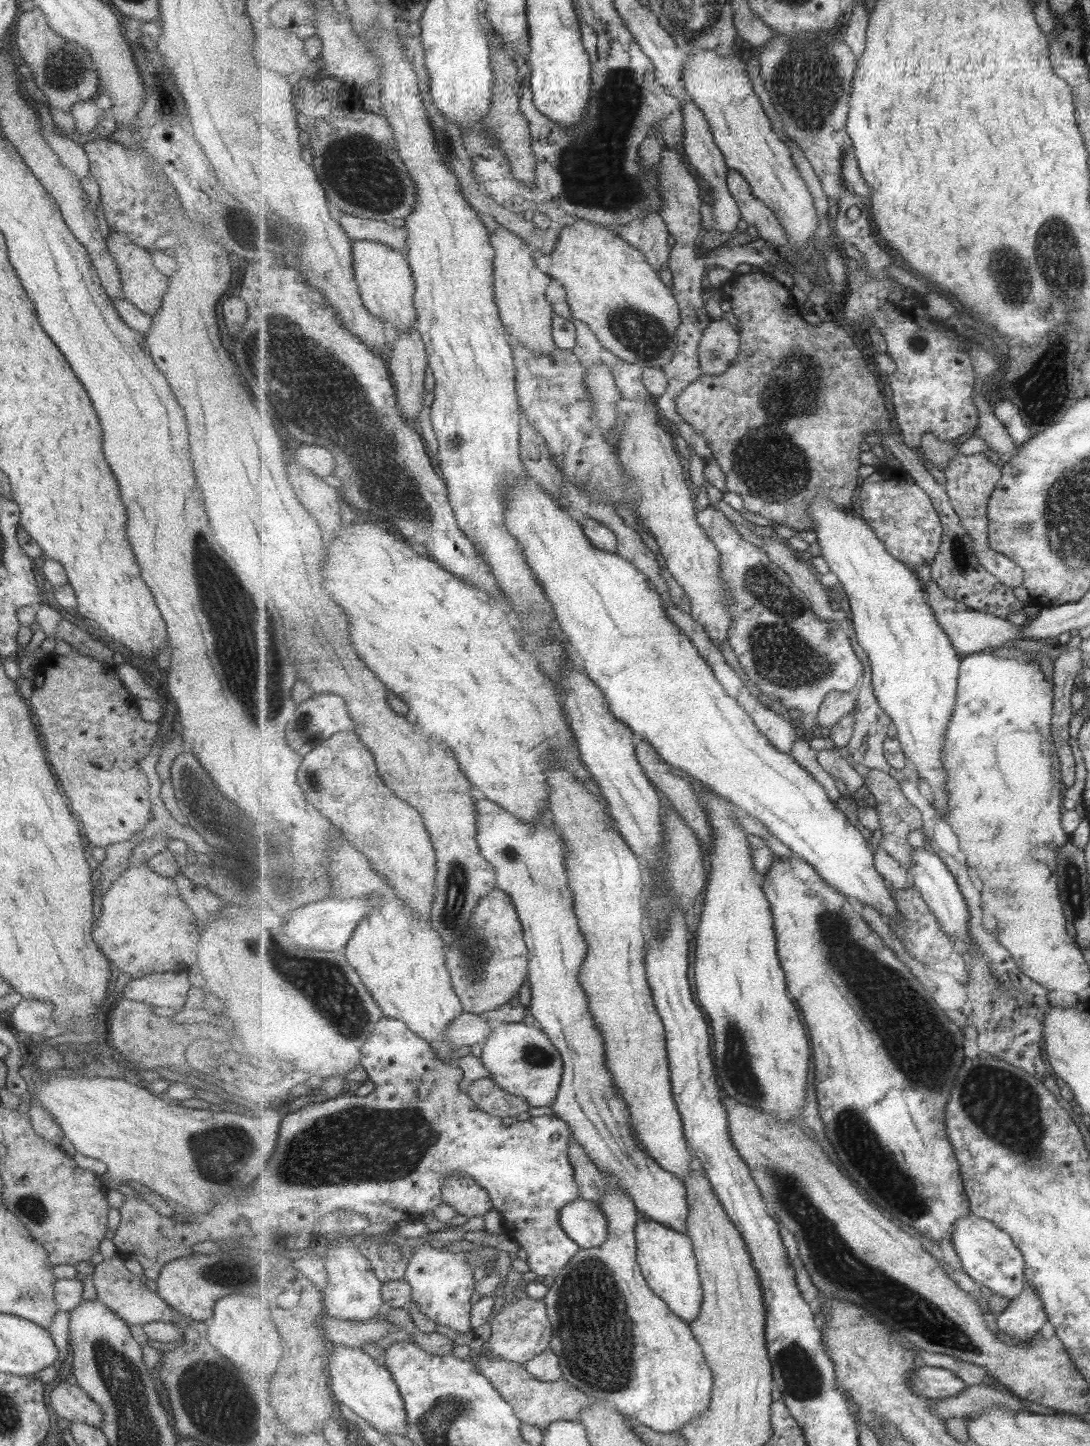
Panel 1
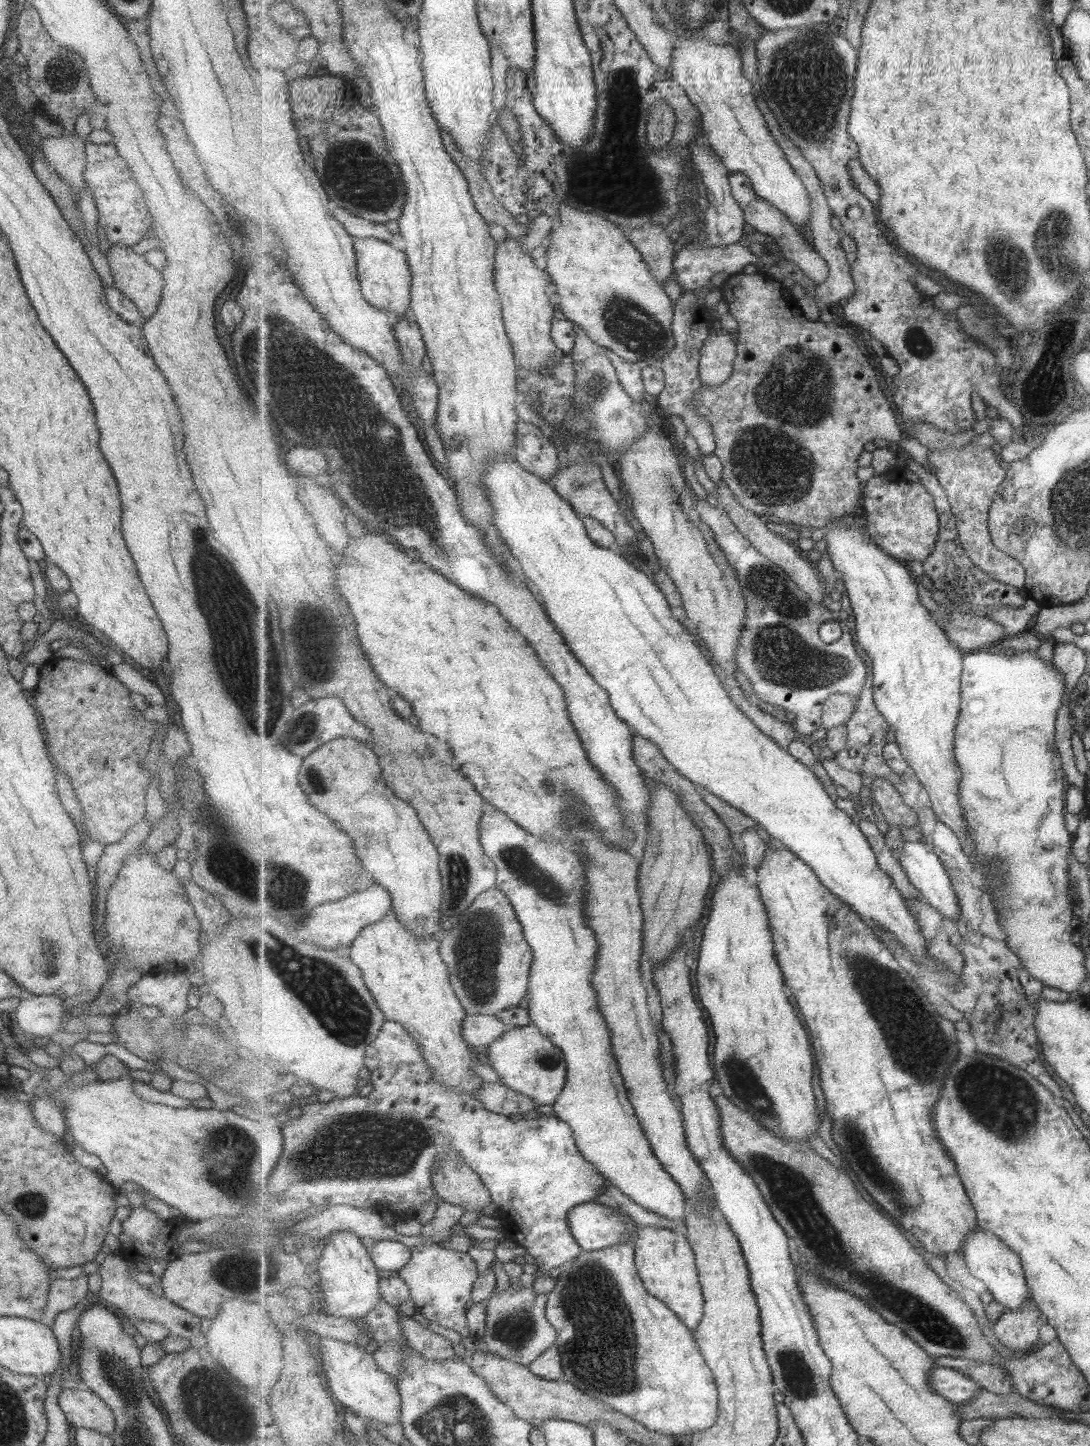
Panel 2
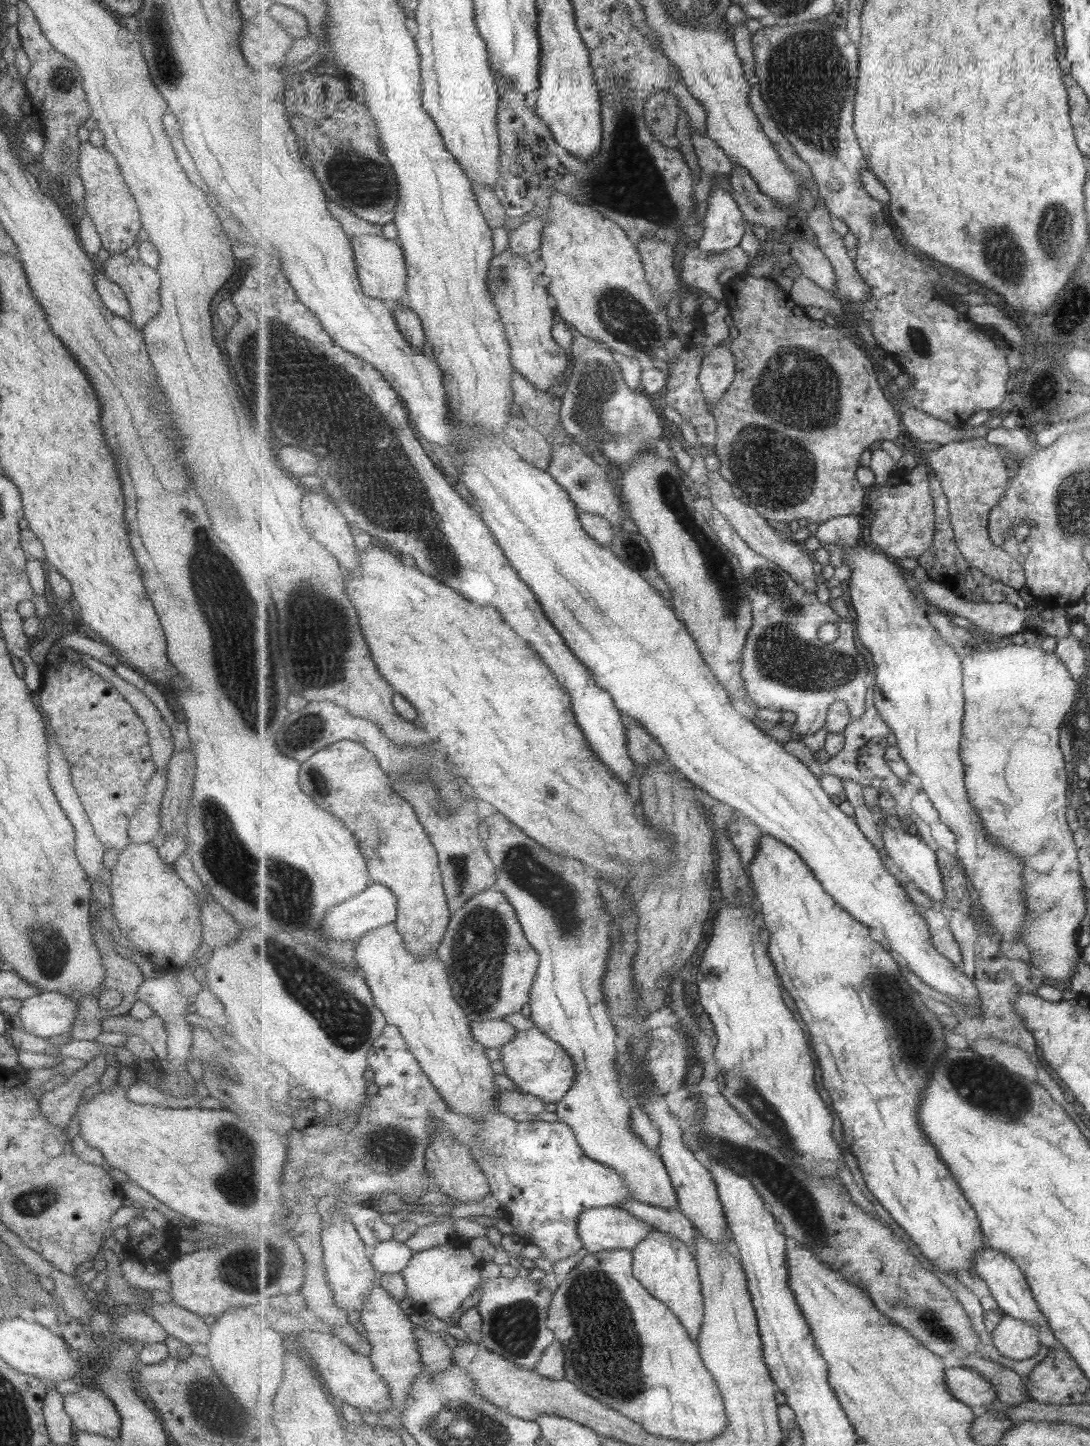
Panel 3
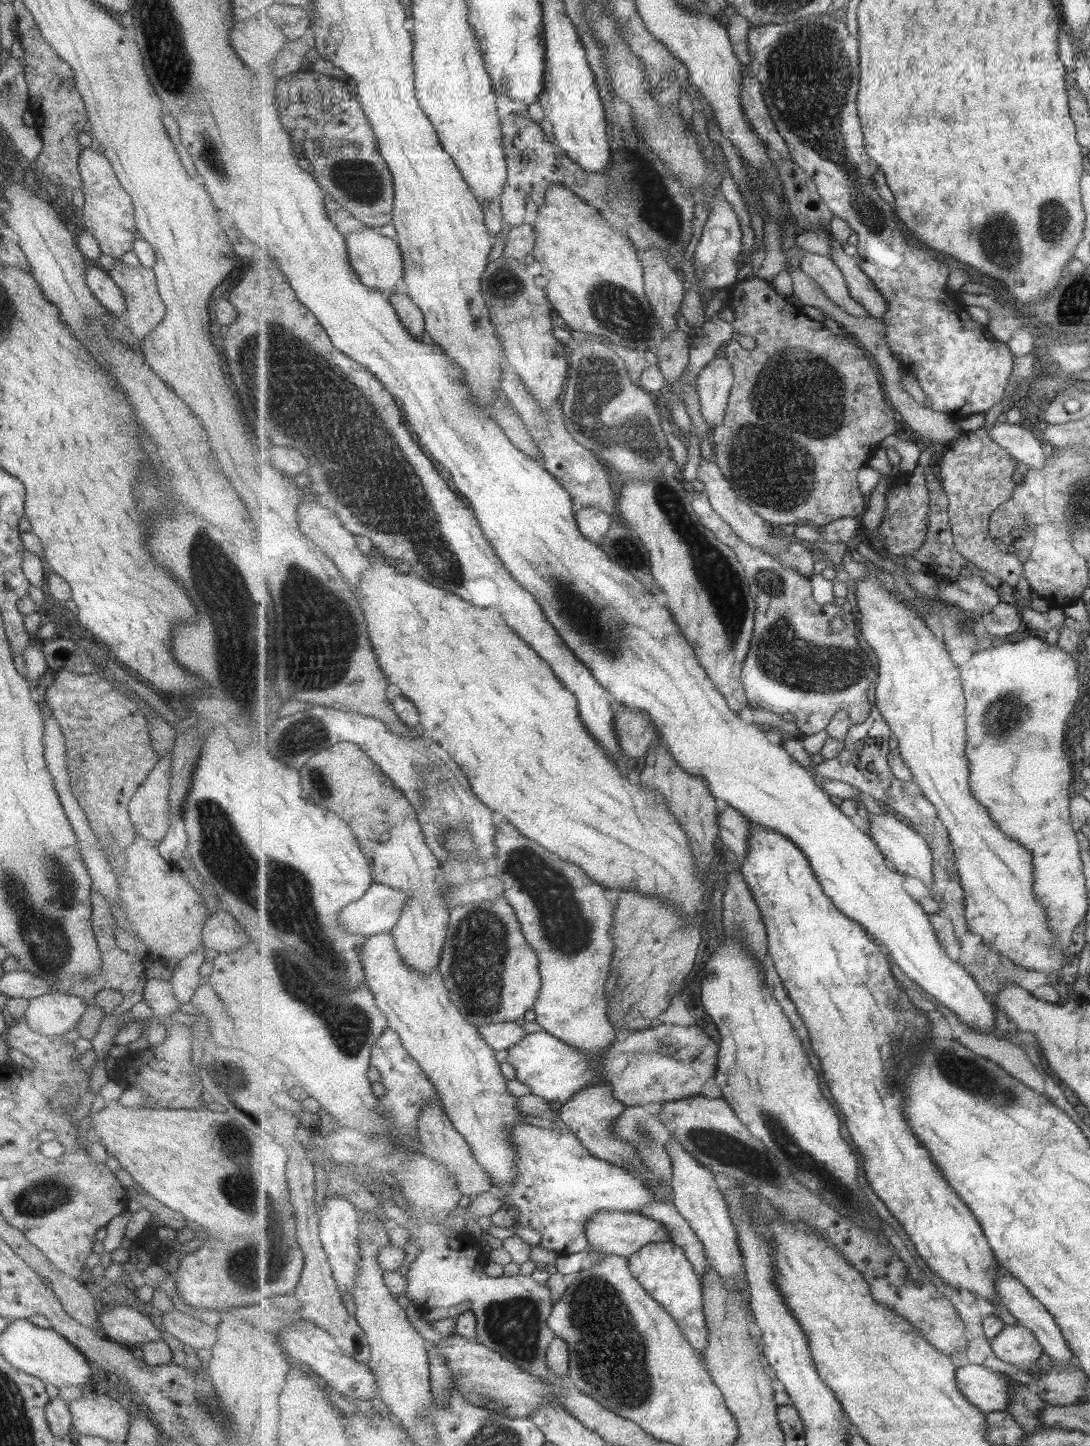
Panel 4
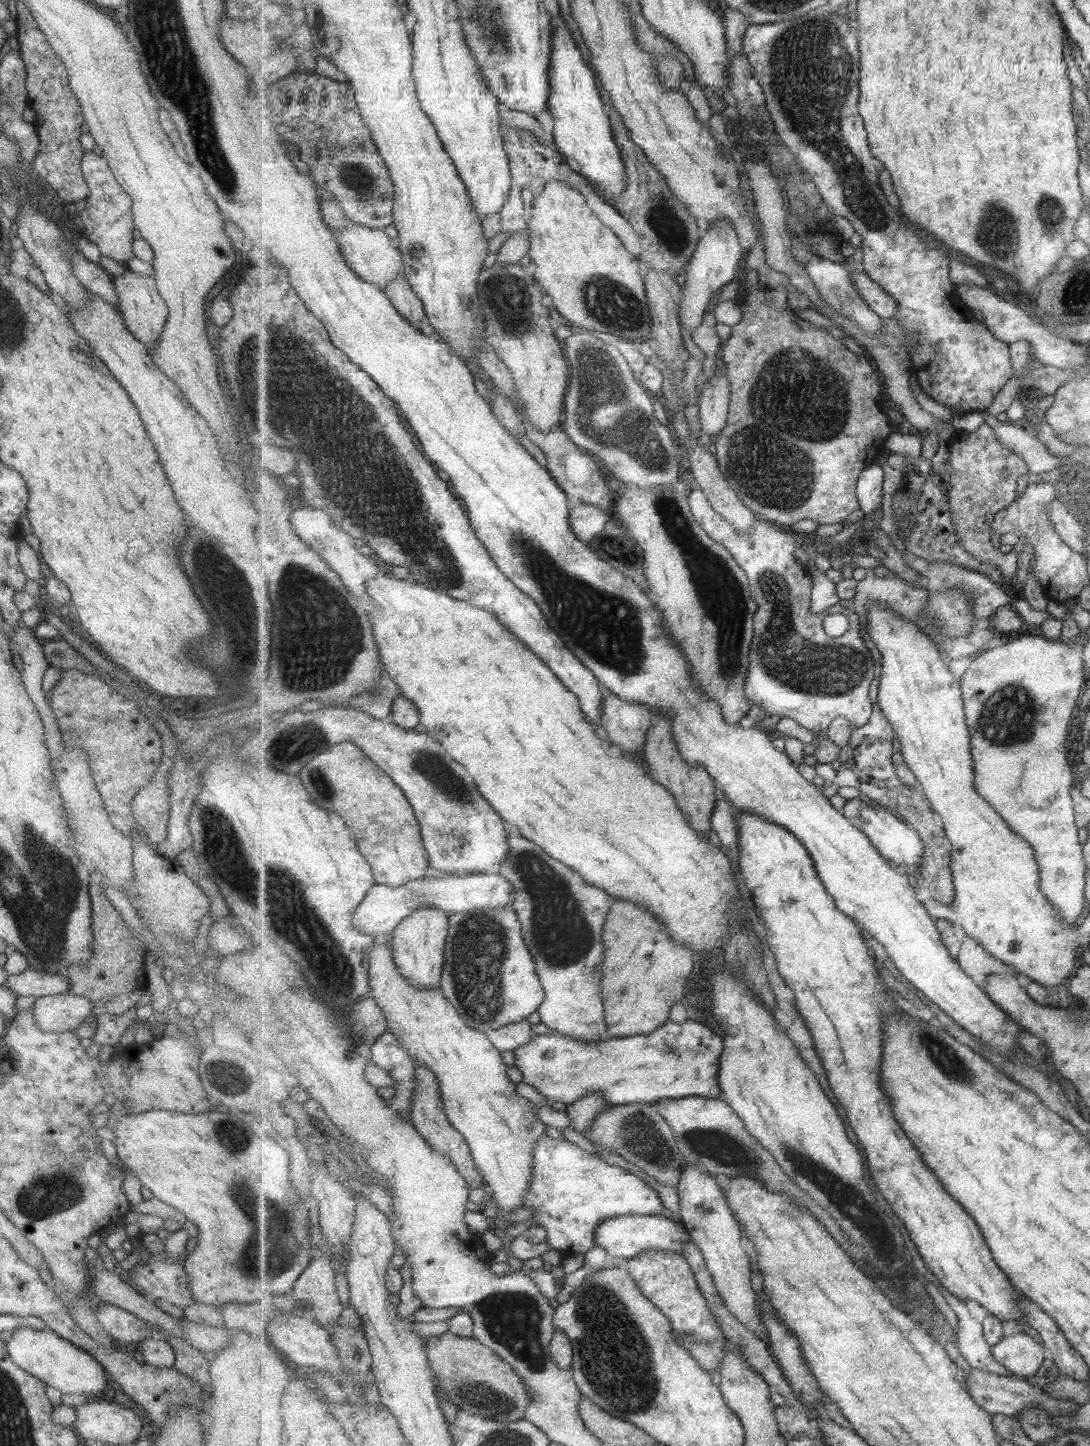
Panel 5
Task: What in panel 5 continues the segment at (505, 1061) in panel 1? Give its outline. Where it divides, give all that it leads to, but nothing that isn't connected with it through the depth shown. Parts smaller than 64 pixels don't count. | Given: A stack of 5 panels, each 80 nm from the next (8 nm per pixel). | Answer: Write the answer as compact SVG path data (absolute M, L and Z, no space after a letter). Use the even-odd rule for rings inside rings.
M695 1017L685 1023L667 1022L653 1034L607 1041L581 1042L555 1033L537 1036L514 1052L522 1081L534 1086L549 1102L575 1104L589 1093L603 1093L612 1106L657 1104L664 1099L705 1097L719 1100L720 1062L724 1038Z

